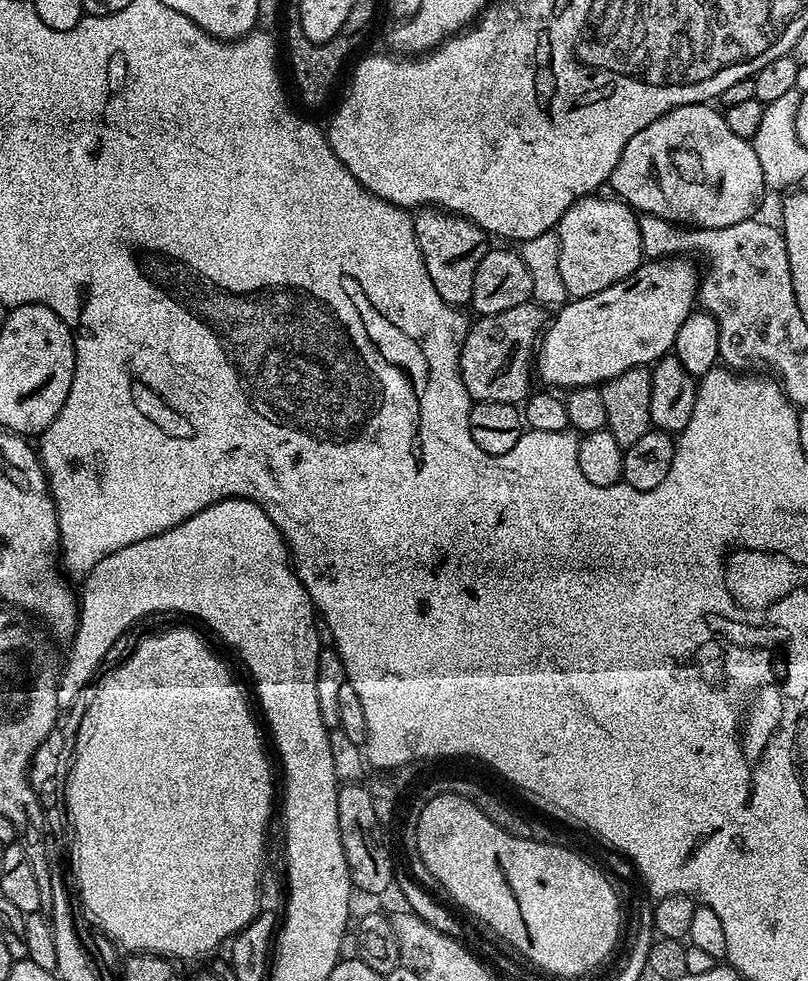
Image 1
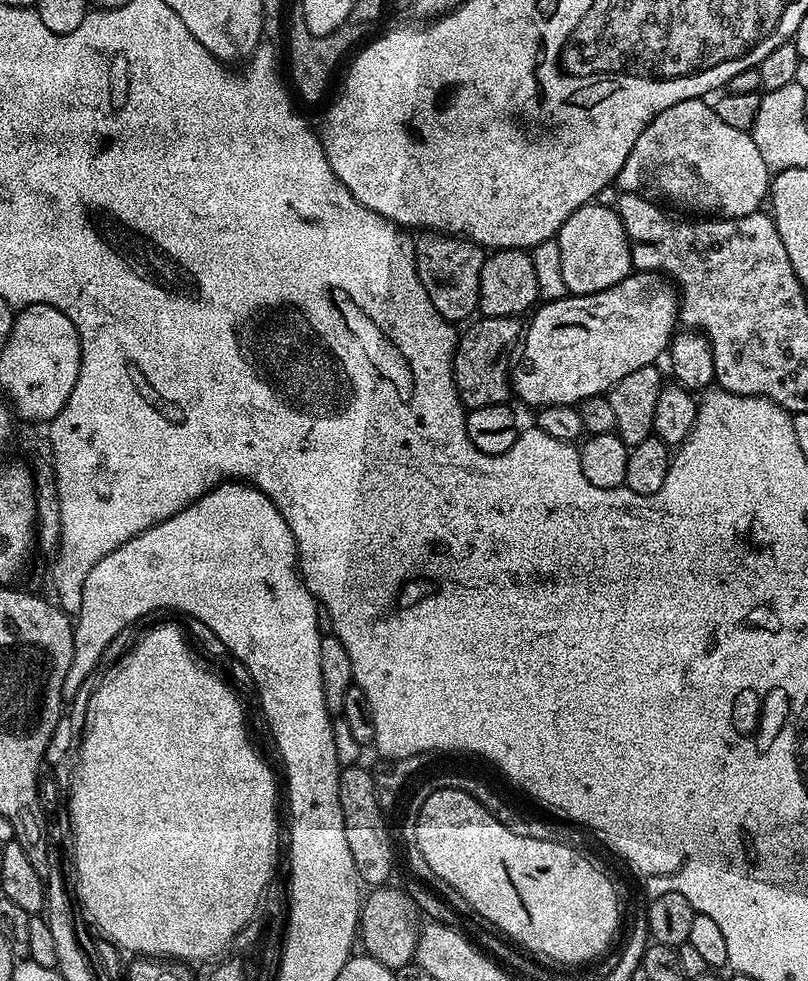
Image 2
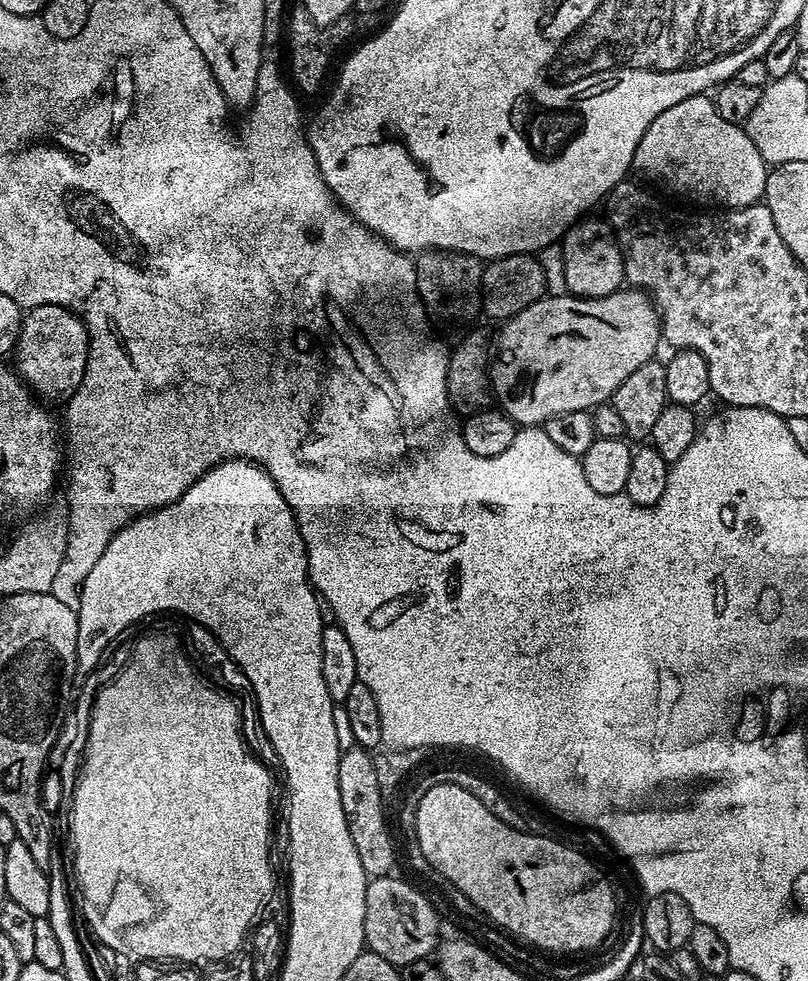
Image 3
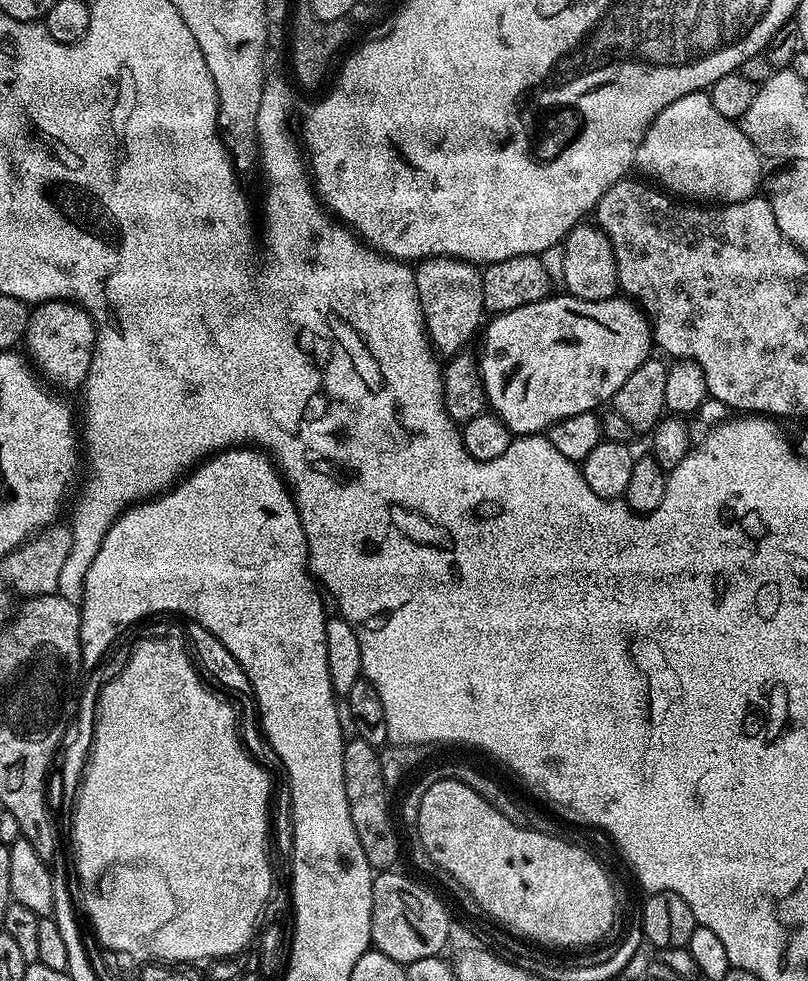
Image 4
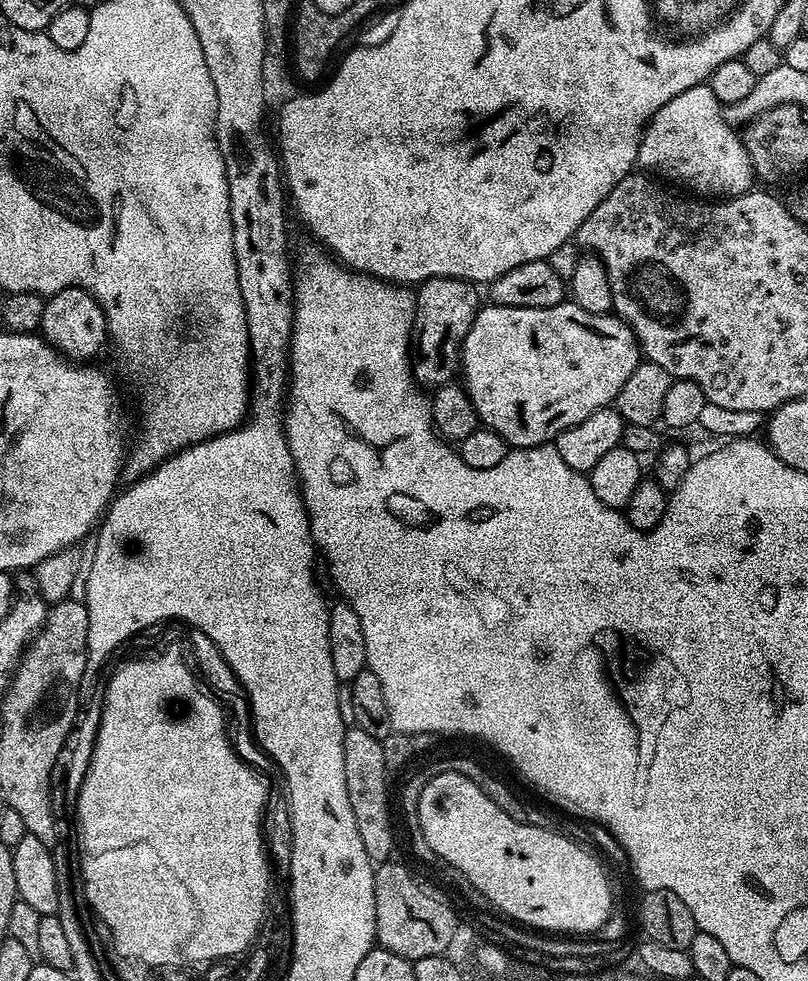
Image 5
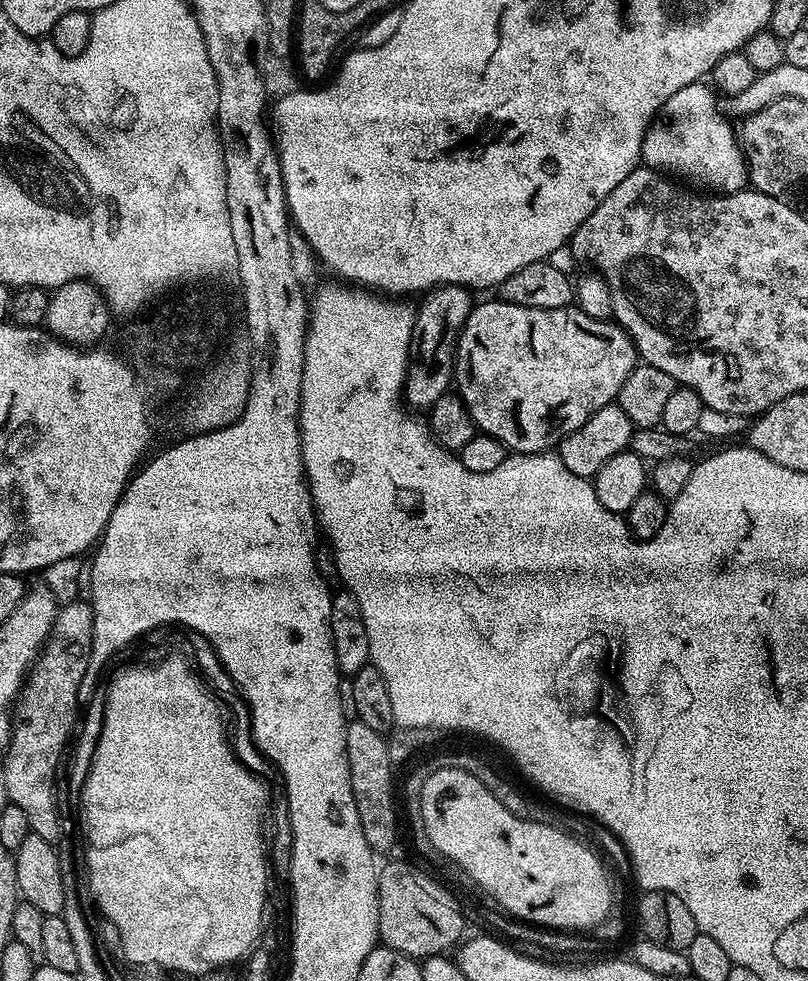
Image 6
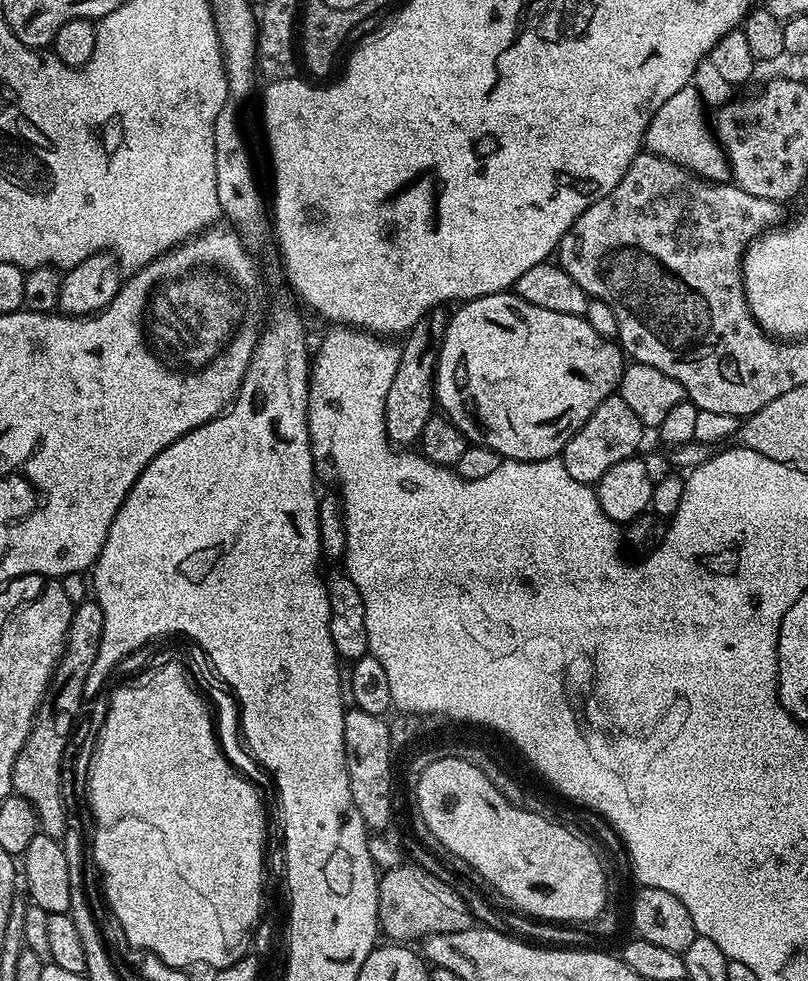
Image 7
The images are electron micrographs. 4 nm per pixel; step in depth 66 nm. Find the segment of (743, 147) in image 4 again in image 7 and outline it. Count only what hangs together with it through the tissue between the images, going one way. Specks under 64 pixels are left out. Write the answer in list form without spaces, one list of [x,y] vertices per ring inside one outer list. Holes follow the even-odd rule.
[[[689,86],[678,90],[658,106],[654,118],[644,135],[644,148],[655,156],[666,158],[677,164],[679,168],[687,168],[688,171],[709,182],[724,182],[729,179],[730,169],[728,158],[724,155],[724,149],[720,147],[720,141],[716,133],[710,127],[710,120],[704,117],[706,105],[695,88]]]

